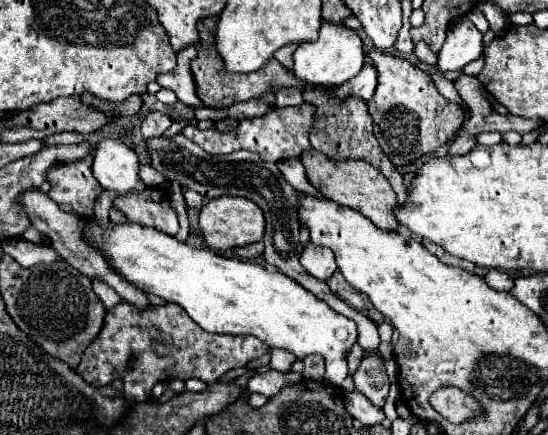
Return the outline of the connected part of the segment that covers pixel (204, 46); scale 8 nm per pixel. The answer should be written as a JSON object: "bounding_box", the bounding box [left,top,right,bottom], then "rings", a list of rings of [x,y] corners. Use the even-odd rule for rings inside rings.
{"bounding_box":[190,19,304,107],"rings":[[[202,19],[198,23],[198,37],[200,37],[198,47],[200,49],[198,49],[198,57],[190,63],[190,69],[192,69],[192,75],[194,75],[194,81],[196,81],[196,93],[198,93],[200,101],[204,103],[204,107],[230,107],[232,103],[240,103],[240,101],[248,101],[252,97],[260,97],[270,87],[274,91],[278,91],[282,87],[304,87],[304,81],[296,79],[276,59],[270,59],[264,65],[264,69],[258,69],[258,71],[252,71],[252,73],[242,73],[242,75],[228,73],[222,65],[222,59],[216,53],[216,47],[214,47],[214,29],[216,29],[216,21],[204,21]]]}

